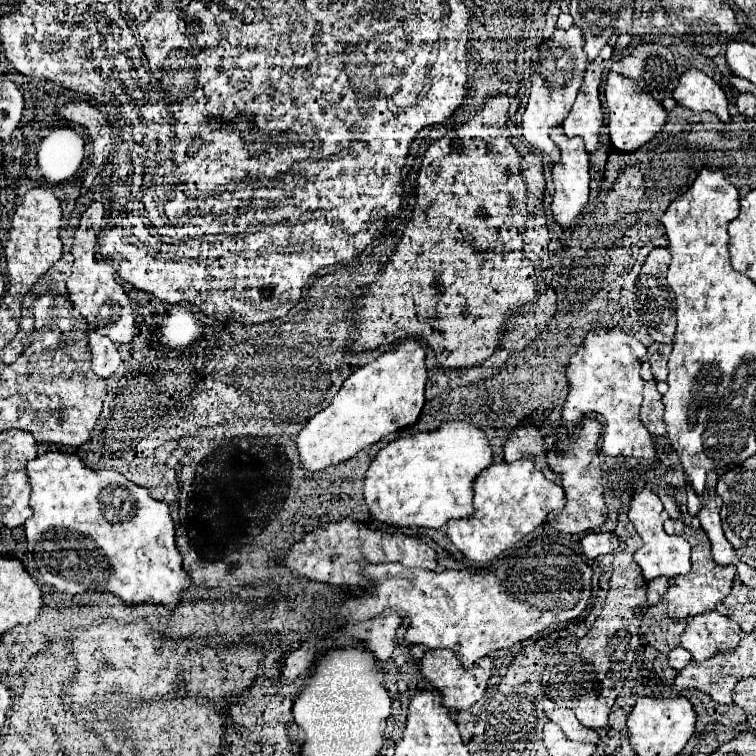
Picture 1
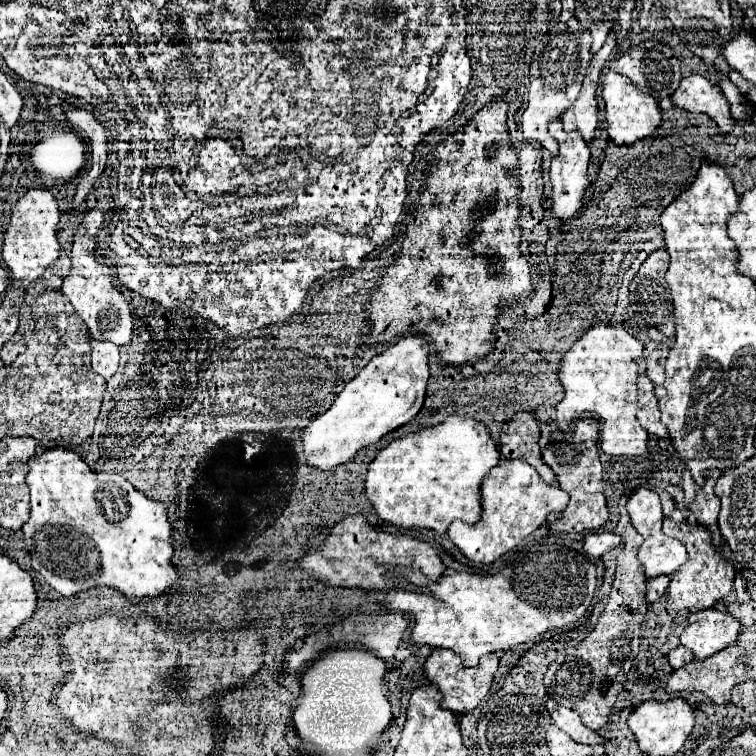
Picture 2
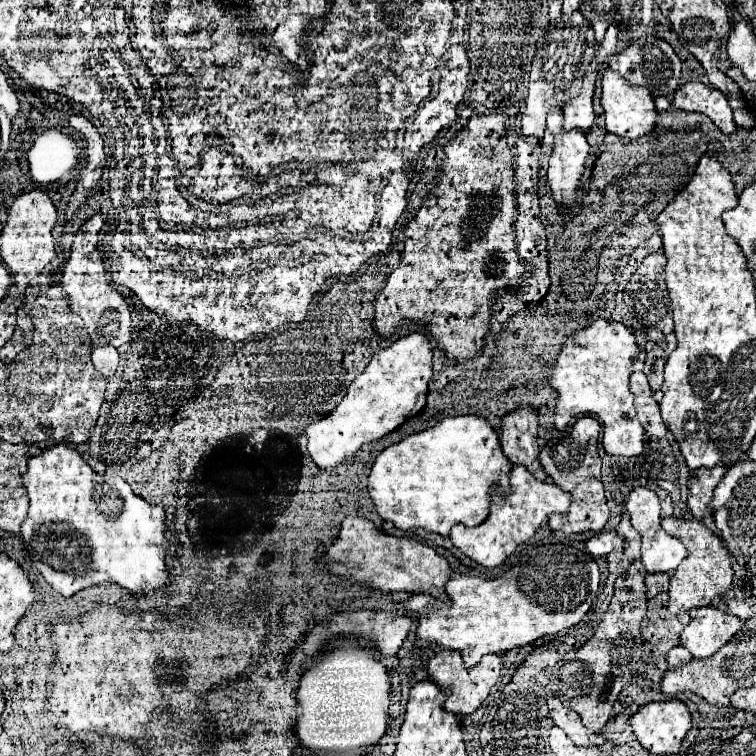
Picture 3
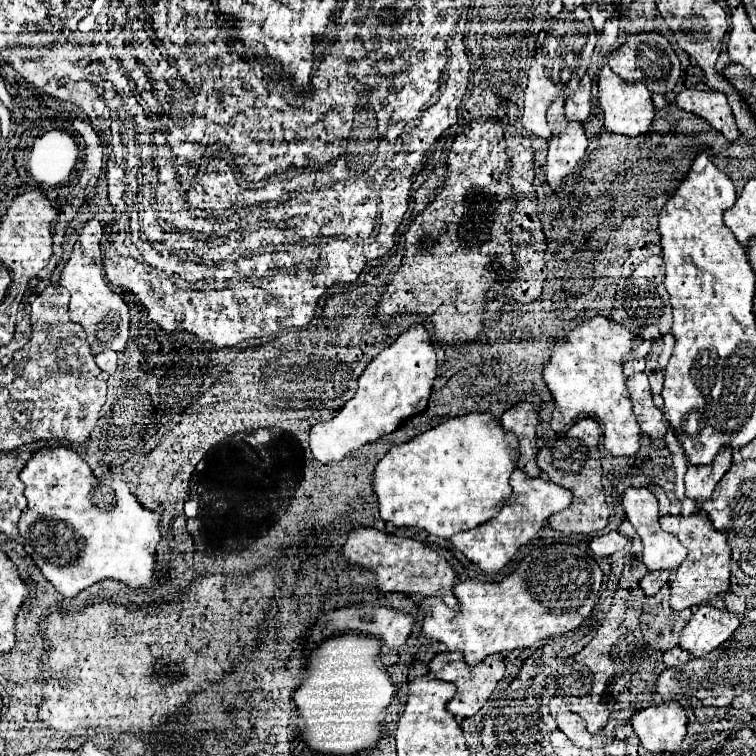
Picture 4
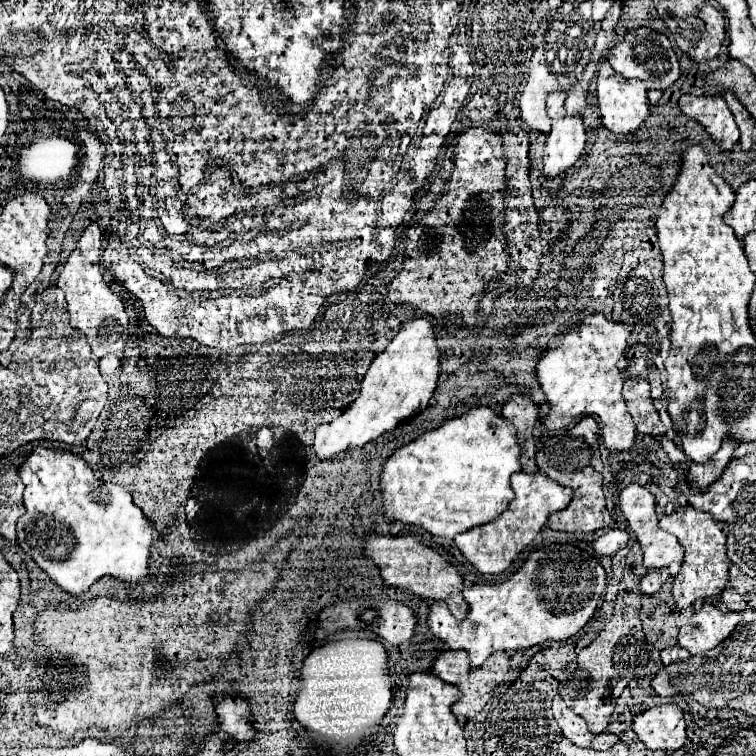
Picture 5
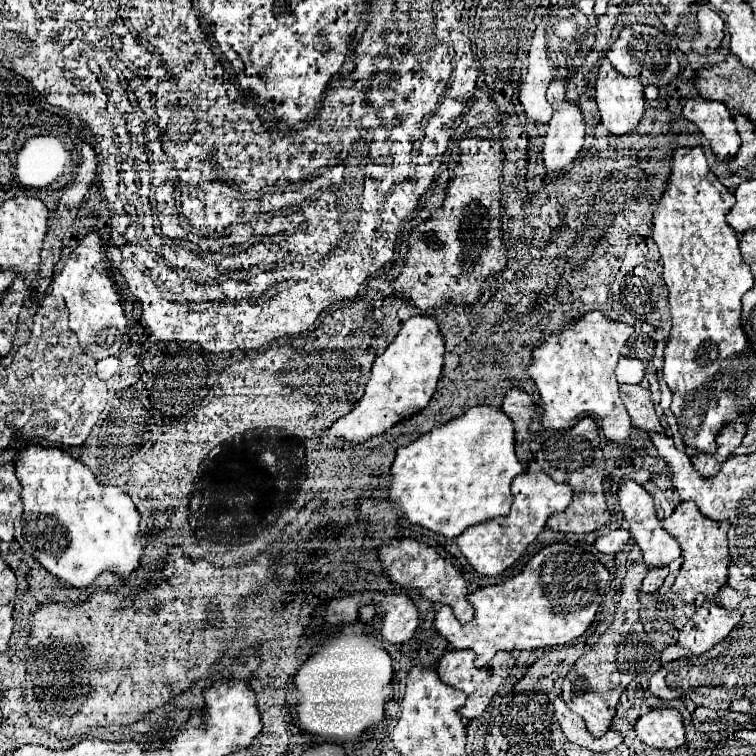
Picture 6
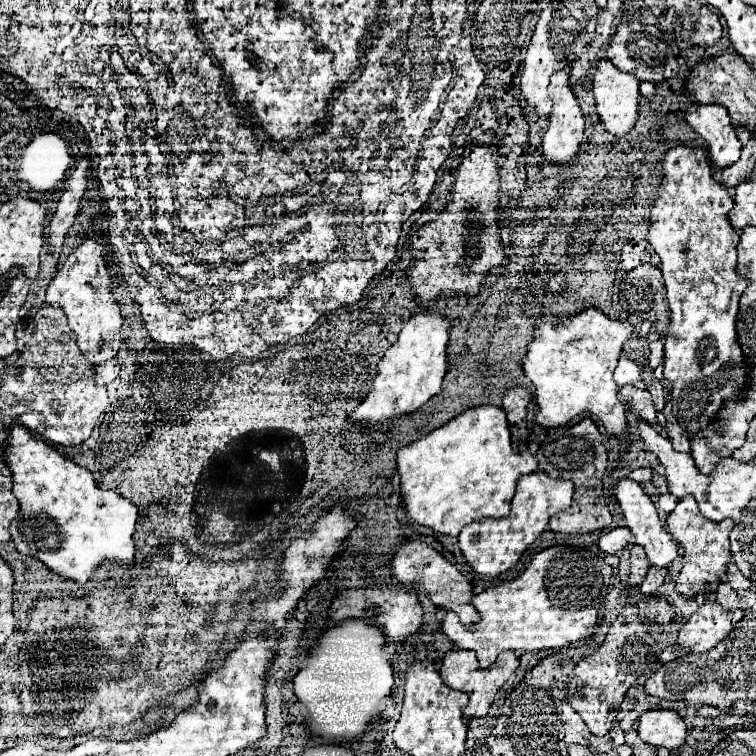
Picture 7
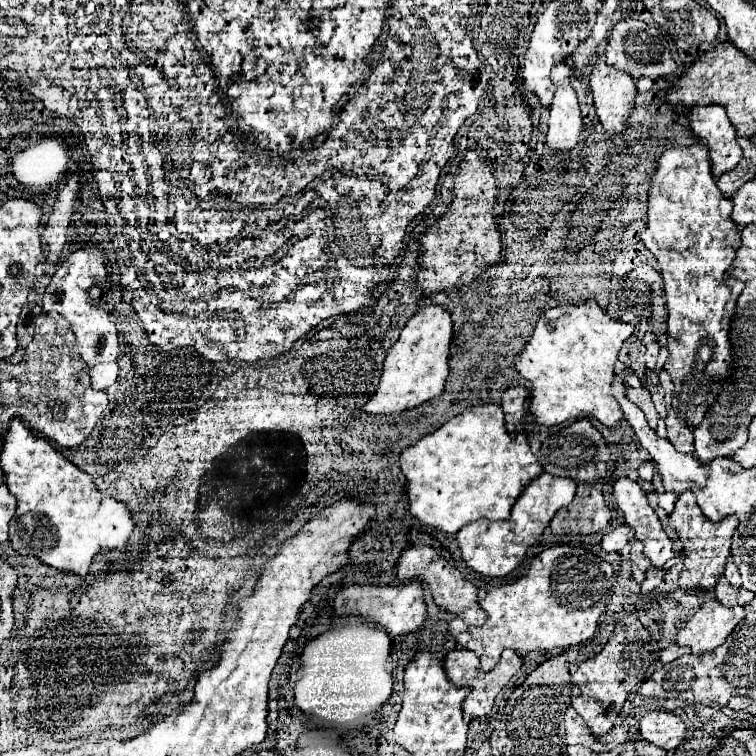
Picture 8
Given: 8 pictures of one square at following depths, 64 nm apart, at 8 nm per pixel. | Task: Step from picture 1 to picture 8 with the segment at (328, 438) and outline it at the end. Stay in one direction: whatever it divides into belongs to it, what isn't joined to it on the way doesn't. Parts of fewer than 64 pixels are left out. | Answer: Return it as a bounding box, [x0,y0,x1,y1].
[362,306,452,414]

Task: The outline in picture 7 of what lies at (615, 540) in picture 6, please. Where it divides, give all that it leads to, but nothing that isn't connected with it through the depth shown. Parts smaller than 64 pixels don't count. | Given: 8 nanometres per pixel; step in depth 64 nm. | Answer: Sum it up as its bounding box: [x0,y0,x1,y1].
[600,526,632,554]

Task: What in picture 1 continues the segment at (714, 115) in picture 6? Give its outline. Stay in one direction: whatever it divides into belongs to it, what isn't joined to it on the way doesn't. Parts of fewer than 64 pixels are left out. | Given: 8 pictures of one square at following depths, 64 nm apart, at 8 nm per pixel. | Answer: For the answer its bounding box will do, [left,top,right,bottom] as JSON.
[672,68,730,124]

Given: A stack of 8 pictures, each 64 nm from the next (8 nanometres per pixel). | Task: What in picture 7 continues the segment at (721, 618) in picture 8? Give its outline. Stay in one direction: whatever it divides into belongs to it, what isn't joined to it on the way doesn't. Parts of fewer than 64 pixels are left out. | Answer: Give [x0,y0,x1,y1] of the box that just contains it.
[678,602,742,654]

